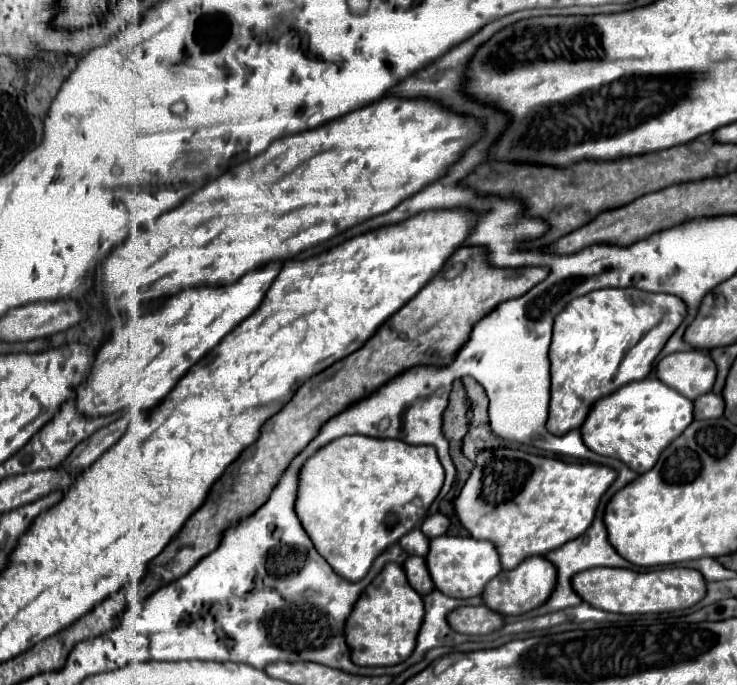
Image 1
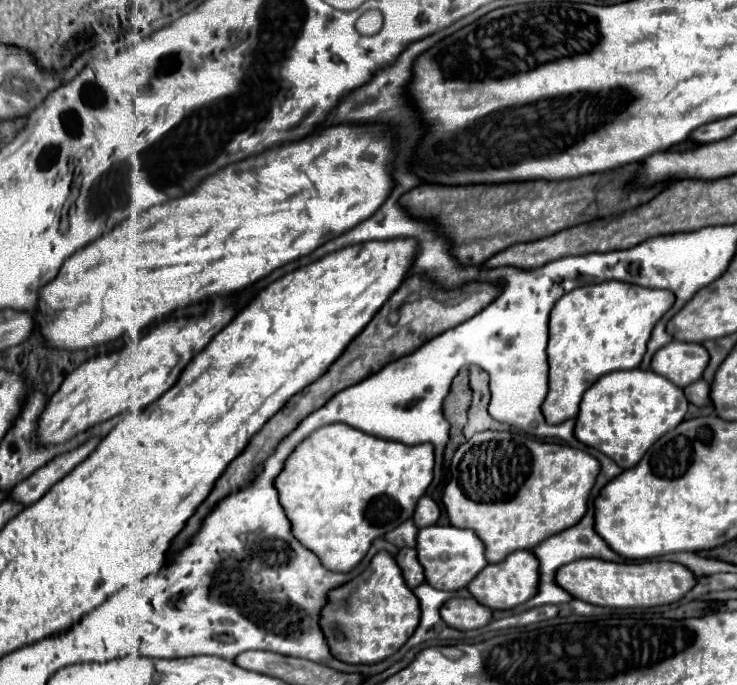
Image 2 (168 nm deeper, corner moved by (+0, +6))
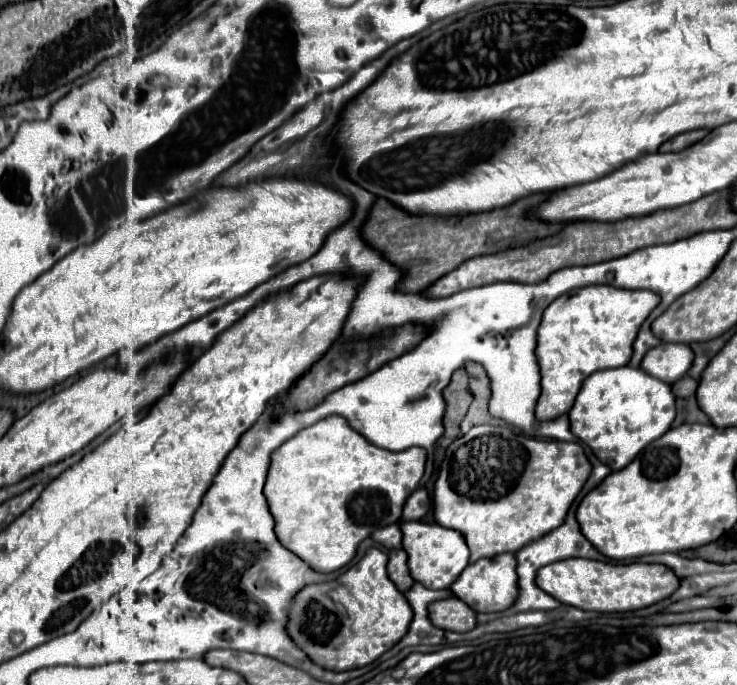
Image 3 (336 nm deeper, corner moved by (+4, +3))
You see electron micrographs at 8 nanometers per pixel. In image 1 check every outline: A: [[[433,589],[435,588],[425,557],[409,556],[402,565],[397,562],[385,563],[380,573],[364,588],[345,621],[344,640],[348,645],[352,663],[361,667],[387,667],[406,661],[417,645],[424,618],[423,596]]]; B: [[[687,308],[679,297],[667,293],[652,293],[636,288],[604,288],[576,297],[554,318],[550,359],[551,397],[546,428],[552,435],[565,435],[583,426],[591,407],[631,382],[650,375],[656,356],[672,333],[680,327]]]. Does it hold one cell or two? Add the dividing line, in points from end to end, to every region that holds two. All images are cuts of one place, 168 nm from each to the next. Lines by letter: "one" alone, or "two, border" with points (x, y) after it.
A: two, border (402, 565), (407, 582), (422, 596)
B: one

